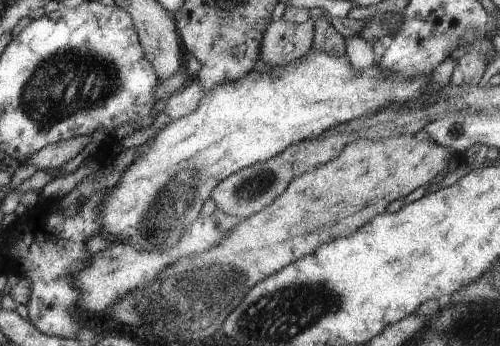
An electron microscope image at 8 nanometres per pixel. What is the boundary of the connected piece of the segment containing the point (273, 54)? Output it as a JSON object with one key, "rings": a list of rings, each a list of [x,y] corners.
{"rings":[[[312,17],[301,24],[287,22],[284,18],[272,20],[262,39],[259,64],[270,68],[283,66],[304,57],[313,47]]]}

